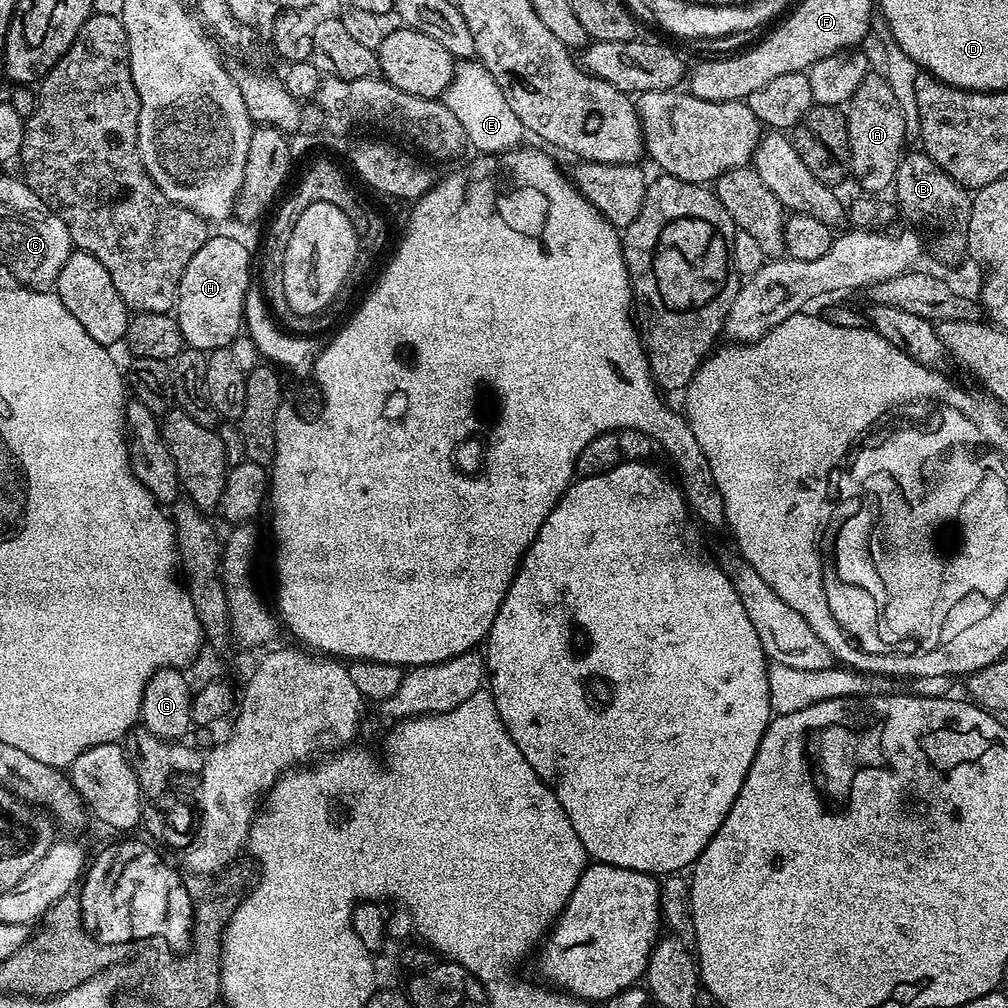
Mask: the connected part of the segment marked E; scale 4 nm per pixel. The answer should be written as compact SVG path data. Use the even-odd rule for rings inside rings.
M466 58L453 67L452 81L442 97L444 104L452 110L466 132L468 144L482 154L503 154L515 149L526 129L522 126L505 94L489 70L477 59Z

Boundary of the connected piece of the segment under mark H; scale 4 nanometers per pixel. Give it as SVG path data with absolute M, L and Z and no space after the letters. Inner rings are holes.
M209 235L208 240L190 258L176 290L174 319L185 345L192 348L227 349L241 335L244 321L244 299L248 277L248 248L232 236Z

